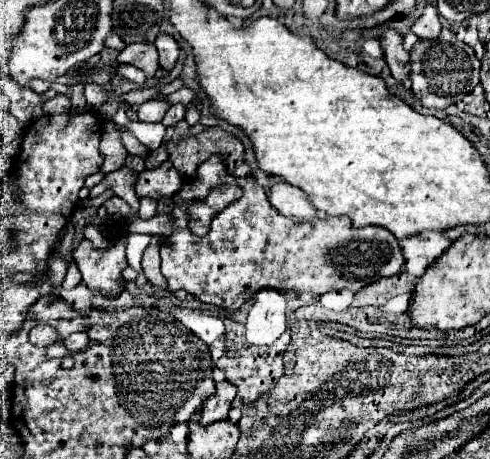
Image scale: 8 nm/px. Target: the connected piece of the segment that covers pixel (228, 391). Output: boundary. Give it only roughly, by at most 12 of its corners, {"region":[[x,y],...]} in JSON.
{"region":[[216,384],[216,392],[206,398],[200,422],[228,418],[236,386]]}

